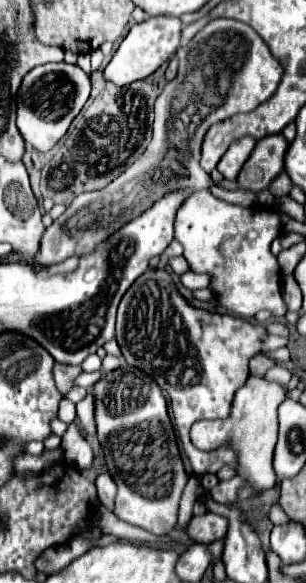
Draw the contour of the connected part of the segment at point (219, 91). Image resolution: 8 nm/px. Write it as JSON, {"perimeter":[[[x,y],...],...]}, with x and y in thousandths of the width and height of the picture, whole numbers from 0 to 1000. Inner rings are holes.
{"perimeter":[[[771,33],[686,36],[608,81],[582,84],[582,101],[582,129],[542,142],[510,170],[503,228],[464,273],[438,276],[353,321],[242,338],[222,358],[150,393],[118,448],[157,455],[203,451],[235,437],[281,437],[301,424],[320,424],[333,410],[366,403],[366,396],[444,376],[444,369],[497,355],[510,341],[549,334],[549,328],[588,328],[588,321],[601,321],[601,328],[627,331],[686,324],[693,317],[742,326],[781,322],[771,310],[729,307],[706,314],[660,293],[647,283],[660,238],[699,211],[771,194],[830,190],[850,177],[876,173],[908,153],[928,125],[922,111],[889,98],[850,60]]]}

